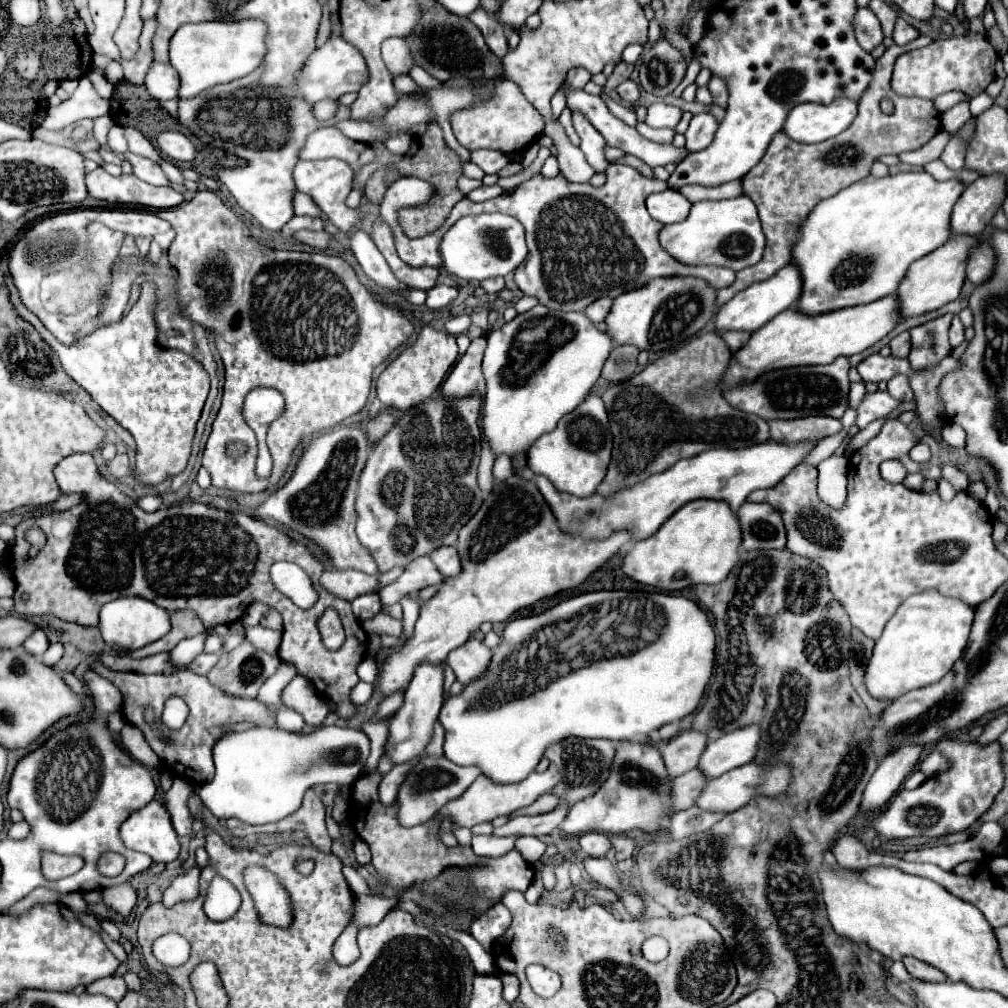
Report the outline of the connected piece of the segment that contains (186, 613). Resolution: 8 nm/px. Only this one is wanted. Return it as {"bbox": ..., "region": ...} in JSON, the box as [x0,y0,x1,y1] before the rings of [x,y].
{"bbox":[131,610,203,658],"region":[[[177,610],[177,612],[173,612],[171,614],[171,624],[173,624],[173,628],[171,628],[171,632],[167,636],[163,636],[161,640],[131,652],[131,656],[133,658],[145,658],[145,656],[151,656],[151,654],[157,654],[157,652],[173,650],[183,638],[191,638],[191,636],[197,636],[197,634],[203,632],[201,620],[191,610]]]}

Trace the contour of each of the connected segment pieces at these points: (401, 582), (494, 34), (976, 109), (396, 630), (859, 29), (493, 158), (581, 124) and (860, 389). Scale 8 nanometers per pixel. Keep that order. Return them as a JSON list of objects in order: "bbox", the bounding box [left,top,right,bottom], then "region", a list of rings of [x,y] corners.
[{"bbox":[379,556,443,604],"region":[[[423,556],[423,558],[417,558],[411,564],[407,564],[405,572],[399,576],[399,580],[395,580],[389,586],[383,586],[379,590],[379,598],[383,604],[395,604],[395,602],[399,602],[401,596],[405,596],[409,592],[417,592],[425,586],[441,584],[441,582],[443,582],[443,576],[435,568],[431,558]]]},{"bbox":[469,8,507,58],"region":[[[477,8],[469,20],[481,30],[483,38],[485,38],[485,44],[489,46],[489,50],[497,56],[497,58],[503,58],[507,54],[507,36],[503,32],[503,28],[499,28],[497,20],[493,16],[489,16],[483,8]]]},{"bbox":[969,92,993,116],"region":[[[985,92],[979,94],[979,96],[975,96],[975,98],[971,98],[969,102],[971,116],[979,116],[979,112],[987,110],[991,104],[993,104],[993,98],[989,98]]]},{"bbox":[363,612,403,636],"region":[[[379,612],[379,616],[363,622],[363,628],[367,634],[375,632],[375,634],[389,634],[389,636],[401,636],[403,632],[403,626],[401,626],[401,620],[395,620],[391,616],[387,616],[385,612]]]},{"bbox":[853,6,883,52],"region":[[[867,6],[859,8],[853,24],[855,24],[855,38],[863,50],[871,52],[883,42],[883,30],[879,26],[879,18],[873,16],[871,8]]]},{"bbox":[471,148,509,174],"region":[[[483,148],[471,152],[471,162],[475,162],[485,174],[497,174],[509,162],[509,158],[503,152]]]},{"bbox":[573,110,609,172],"region":[[[577,110],[573,112],[573,126],[581,138],[581,150],[585,152],[587,156],[587,162],[597,170],[597,172],[603,172],[609,162],[605,160],[603,156],[603,146],[605,146],[605,140],[603,136],[595,130],[595,126],[585,118],[581,116]]]},{"bbox":[849,382,867,408],"region":[[[859,382],[859,384],[851,384],[849,406],[851,406],[851,408],[857,408],[857,406],[863,402],[865,394],[867,394],[867,390],[865,390],[865,384],[863,384],[863,382]]]}]

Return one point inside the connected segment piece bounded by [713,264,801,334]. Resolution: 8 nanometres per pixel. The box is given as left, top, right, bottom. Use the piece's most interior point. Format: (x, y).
(747, 311)

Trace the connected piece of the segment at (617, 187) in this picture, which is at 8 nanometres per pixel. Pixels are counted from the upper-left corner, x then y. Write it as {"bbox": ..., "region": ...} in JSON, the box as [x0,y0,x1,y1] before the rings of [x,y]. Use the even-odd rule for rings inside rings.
{"bbox":[379,164,735,312],"region":[[[613,164],[607,170],[607,182],[595,188],[589,182],[575,184],[563,174],[555,178],[545,178],[535,174],[533,178],[521,182],[517,188],[503,192],[497,198],[485,202],[471,202],[463,198],[457,202],[441,228],[435,232],[411,240],[403,234],[397,224],[397,210],[403,206],[419,206],[431,198],[434,190],[424,180],[403,177],[395,181],[387,190],[385,202],[379,216],[393,230],[395,248],[399,258],[409,266],[441,266],[439,260],[439,240],[443,232],[451,228],[459,218],[469,214],[501,212],[517,218],[525,228],[529,254],[523,264],[515,270],[515,282],[523,294],[537,296],[541,304],[551,310],[575,310],[583,312],[587,304],[609,296],[617,298],[623,292],[643,288],[653,278],[671,276],[695,276],[703,278],[713,290],[727,288],[735,280],[735,272],[729,268],[691,268],[671,260],[667,252],[659,246],[659,224],[653,220],[645,208],[645,198],[653,192],[667,190],[667,182],[657,178],[645,178],[631,166]],[[559,288],[559,290],[557,290]]]}

